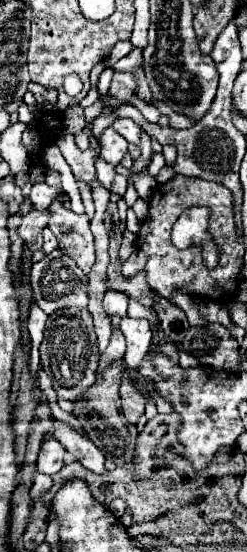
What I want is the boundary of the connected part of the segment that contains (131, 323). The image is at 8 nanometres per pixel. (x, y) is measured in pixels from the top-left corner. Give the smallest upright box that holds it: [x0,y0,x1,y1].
[120,318,152,372]

